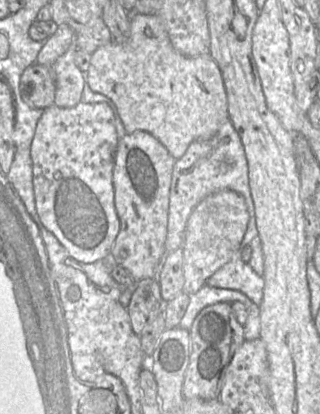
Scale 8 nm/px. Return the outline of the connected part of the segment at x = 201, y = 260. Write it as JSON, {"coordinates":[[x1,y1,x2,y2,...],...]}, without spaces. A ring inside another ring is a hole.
{"coordinates":[[228,189,207,196,193,209,186,223,182,244,184,293,196,293,212,274,230,261,242,243,248,221,243,196]]}

